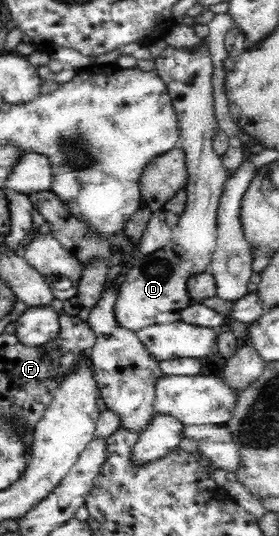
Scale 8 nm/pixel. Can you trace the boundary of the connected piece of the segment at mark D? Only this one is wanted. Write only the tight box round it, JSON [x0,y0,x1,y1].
[114,39,229,332]

